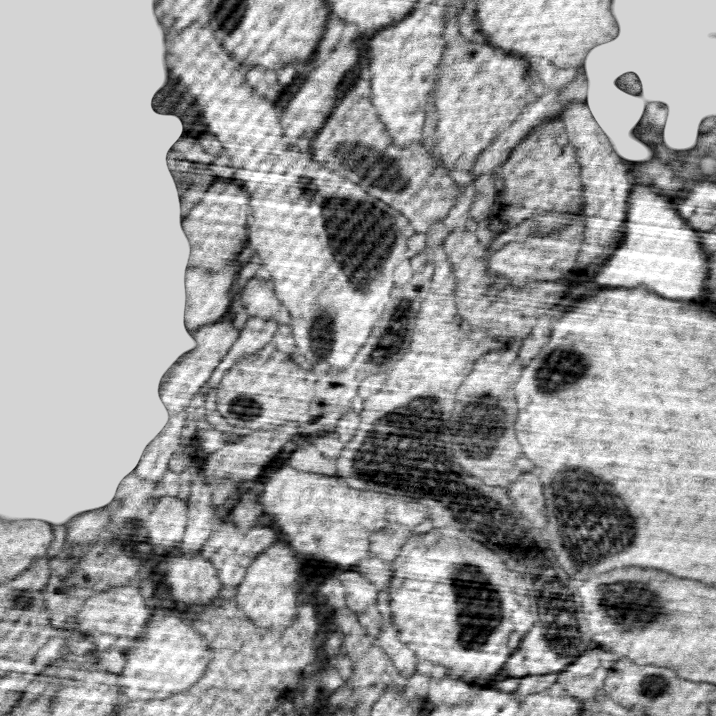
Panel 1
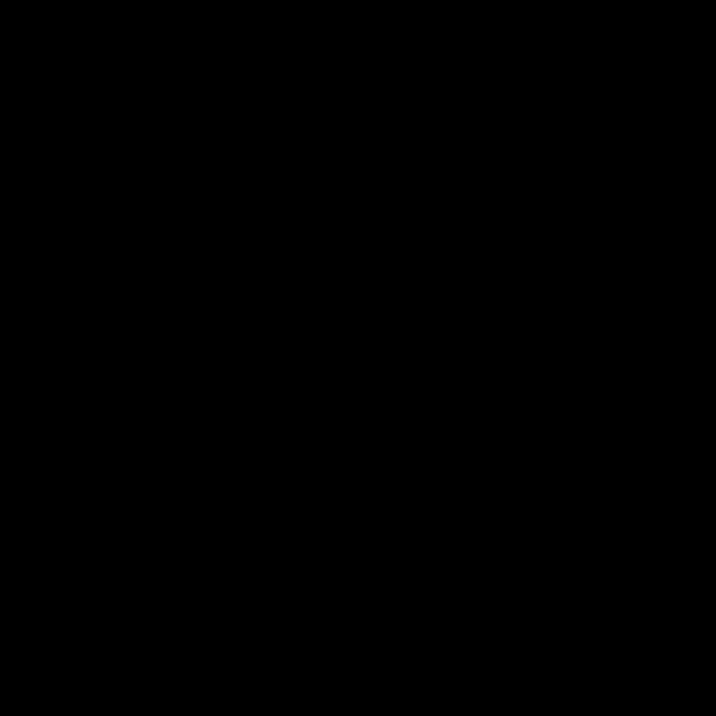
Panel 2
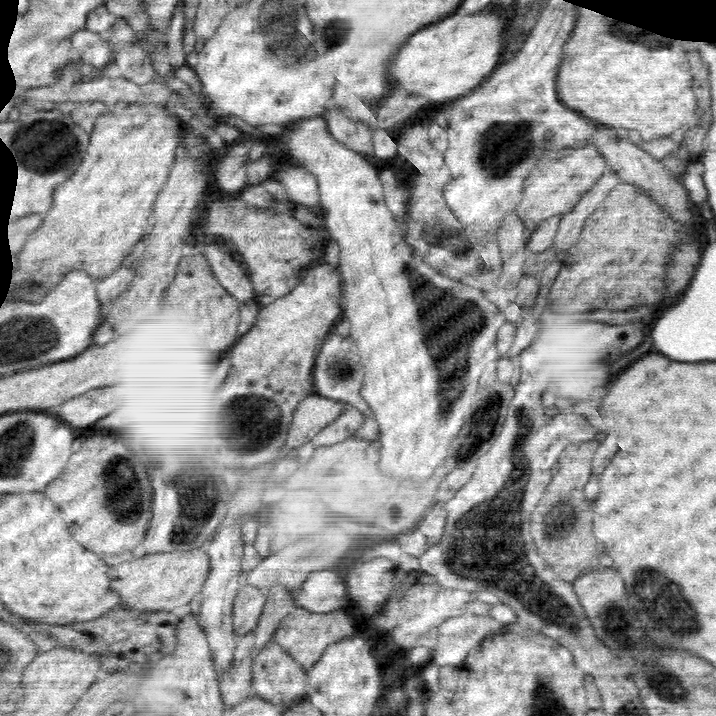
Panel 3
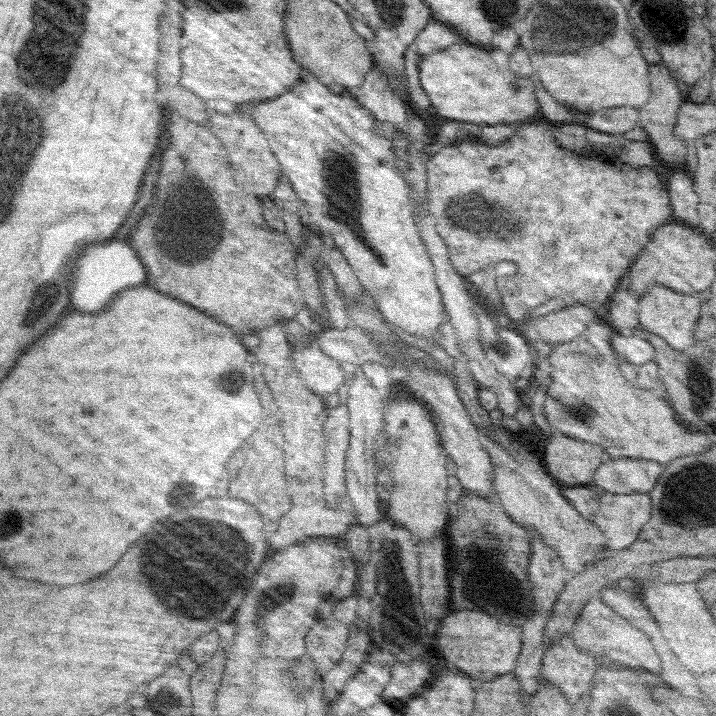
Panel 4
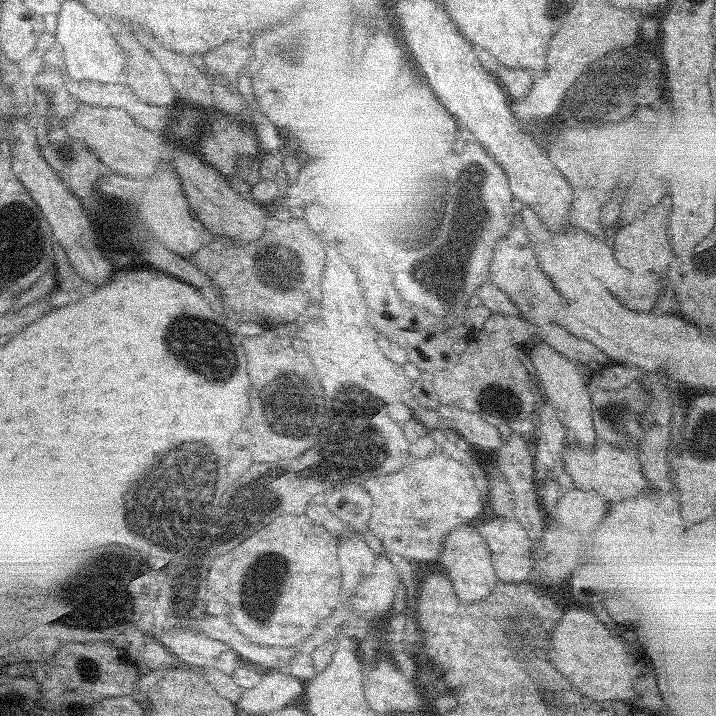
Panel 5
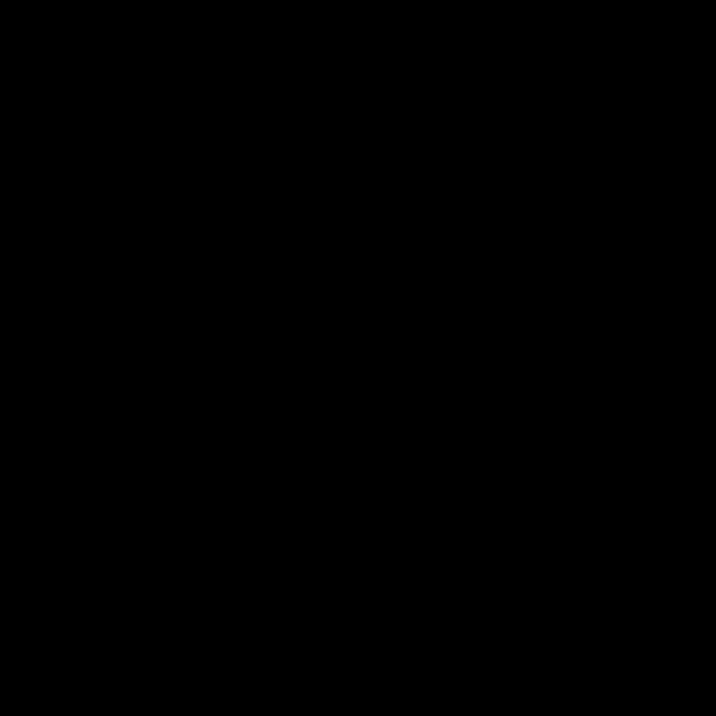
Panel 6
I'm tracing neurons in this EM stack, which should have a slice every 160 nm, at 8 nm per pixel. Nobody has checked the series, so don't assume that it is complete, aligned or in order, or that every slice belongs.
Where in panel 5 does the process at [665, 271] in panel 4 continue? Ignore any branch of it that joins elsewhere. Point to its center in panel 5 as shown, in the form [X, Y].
[642, 247]

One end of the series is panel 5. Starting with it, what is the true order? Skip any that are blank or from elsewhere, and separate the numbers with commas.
5, 1, 3, 4

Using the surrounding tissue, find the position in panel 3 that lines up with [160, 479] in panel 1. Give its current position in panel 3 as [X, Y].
[239, 553]

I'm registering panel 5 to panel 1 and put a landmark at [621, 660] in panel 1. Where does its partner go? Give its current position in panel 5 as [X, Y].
[115, 646]

